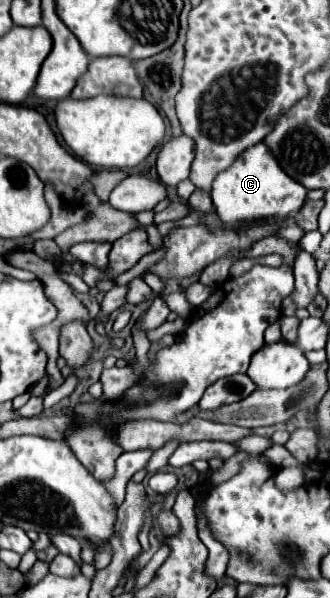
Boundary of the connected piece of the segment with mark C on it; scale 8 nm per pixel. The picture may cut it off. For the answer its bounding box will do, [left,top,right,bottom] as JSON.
[210,141,306,227]

